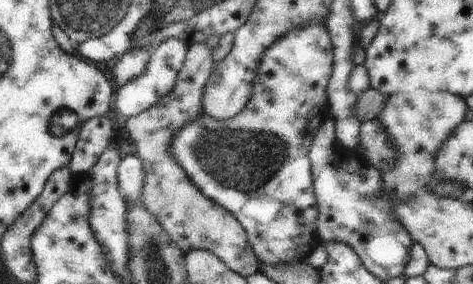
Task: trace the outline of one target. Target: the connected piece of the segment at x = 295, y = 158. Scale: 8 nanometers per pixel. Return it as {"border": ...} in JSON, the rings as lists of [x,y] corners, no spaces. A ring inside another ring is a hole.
{"border":[[[325,24],[308,25],[307,28],[295,28],[293,31],[287,32],[268,48],[261,56],[260,66],[256,71],[256,80],[252,87],[252,96],[249,103],[235,117],[228,120],[215,120],[207,116],[193,118],[190,122],[183,124],[174,138],[170,139],[170,154],[189,176],[192,184],[199,188],[199,191],[215,204],[219,204],[231,212],[239,220],[239,223],[246,231],[249,245],[259,258],[261,264],[281,265],[281,263],[303,262],[308,255],[319,246],[318,232],[316,221],[318,220],[318,205],[314,194],[312,184],[312,171],[310,168],[310,159],[308,156],[310,145],[317,130],[322,123],[329,117],[328,111],[328,83],[332,74],[332,65],[334,64],[334,51],[332,43],[326,30]]]}

